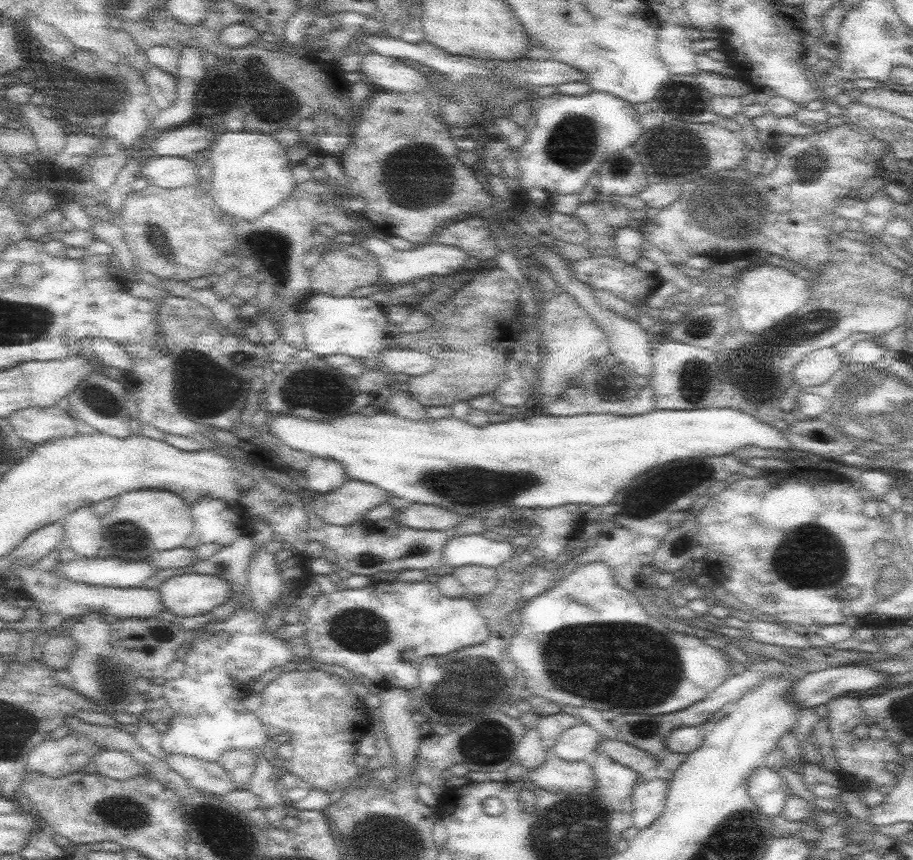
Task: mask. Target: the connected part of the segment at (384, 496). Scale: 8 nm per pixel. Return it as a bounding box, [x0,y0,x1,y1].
[312,479,390,528]

